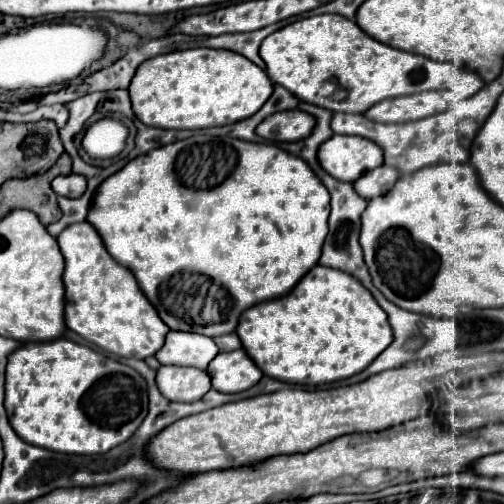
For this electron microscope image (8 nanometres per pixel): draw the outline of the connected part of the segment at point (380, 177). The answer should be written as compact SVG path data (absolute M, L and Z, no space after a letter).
M379 166L377 170L371 170L369 174L363 174L357 182L353 182L353 186L357 186L357 192L363 196L363 198L377 198L385 192L389 192L395 182L399 180L399 170L393 168L393 166Z

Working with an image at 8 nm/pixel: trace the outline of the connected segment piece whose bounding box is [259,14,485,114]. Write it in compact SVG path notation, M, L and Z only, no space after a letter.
M321 14L321 16L309 16L303 20L297 20L273 32L269 38L265 38L259 54L267 64L267 74L273 84L287 88L293 96L297 96L303 102L315 104L319 108L327 108L331 112L365 114L371 106L375 106L381 100L425 92L425 90L453 90L461 98L469 98L485 84L475 72L459 70L455 64L447 60L429 60L425 56L403 52L387 44L381 44L371 36L367 36L353 20L341 18L339 14Z

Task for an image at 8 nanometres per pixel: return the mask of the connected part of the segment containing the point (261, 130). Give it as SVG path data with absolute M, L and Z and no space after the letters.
M287 110L271 114L257 126L257 134L271 142L297 142L305 140L315 128L315 118L303 110Z

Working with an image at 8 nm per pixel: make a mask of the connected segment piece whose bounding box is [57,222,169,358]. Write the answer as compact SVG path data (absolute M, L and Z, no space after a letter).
M89 222L73 224L57 236L57 242L65 258L63 284L67 328L117 356L153 356L163 346L169 328L157 318L157 312L141 294L133 274L109 256L97 230Z

